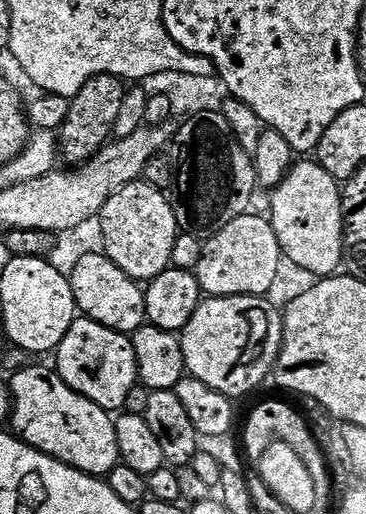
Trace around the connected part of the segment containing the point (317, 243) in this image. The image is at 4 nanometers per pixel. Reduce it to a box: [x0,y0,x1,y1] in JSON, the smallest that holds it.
[269,162,345,278]

